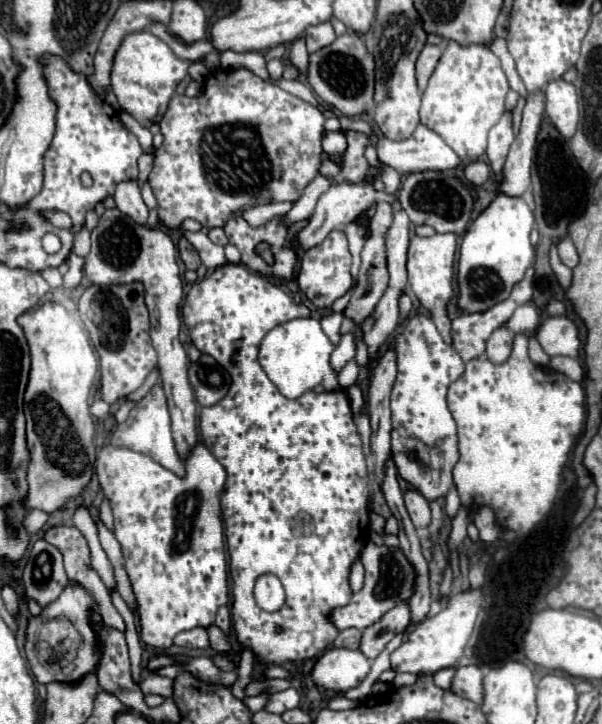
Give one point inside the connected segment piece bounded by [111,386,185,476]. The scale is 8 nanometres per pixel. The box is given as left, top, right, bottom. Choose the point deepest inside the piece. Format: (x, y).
(147, 430)

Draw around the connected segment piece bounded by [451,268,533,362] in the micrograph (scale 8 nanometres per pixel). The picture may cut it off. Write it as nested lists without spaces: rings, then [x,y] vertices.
[[[533,268],[527,270],[527,276],[513,288],[511,296],[509,296],[507,300],[503,300],[503,302],[499,302],[499,304],[487,308],[485,312],[473,312],[473,314],[461,312],[457,318],[453,318],[453,322],[451,322],[451,344],[453,344],[453,348],[459,352],[459,356],[461,356],[465,362],[469,362],[469,360],[481,356],[481,354],[485,352],[485,342],[487,342],[487,338],[491,336],[491,332],[497,330],[499,326],[503,326],[503,324],[511,318],[511,314],[515,312],[517,306],[529,302],[529,300],[531,300],[531,294],[533,294]]]

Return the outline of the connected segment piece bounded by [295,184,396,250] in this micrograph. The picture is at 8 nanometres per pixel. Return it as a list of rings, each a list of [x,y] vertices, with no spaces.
[[[333,184],[325,194],[321,194],[319,202],[317,202],[317,208],[315,212],[311,214],[309,222],[305,228],[301,228],[297,234],[295,234],[295,240],[297,244],[303,248],[303,250],[309,250],[317,244],[321,244],[325,240],[325,236],[335,230],[335,228],[345,228],[349,222],[353,222],[355,218],[359,218],[359,214],[369,208],[373,202],[377,200],[393,203],[396,197],[392,194],[386,194],[385,192],[375,192],[373,184],[365,184],[365,186],[359,186],[359,184]]]

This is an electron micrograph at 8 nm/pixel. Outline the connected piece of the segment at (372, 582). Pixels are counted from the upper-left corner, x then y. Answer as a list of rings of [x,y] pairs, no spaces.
[[[367,544],[361,552],[361,562],[365,566],[365,584],[359,592],[353,594],[351,602],[343,608],[337,608],[333,612],[333,624],[343,630],[343,628],[359,628],[365,630],[371,624],[375,624],[383,614],[387,614],[391,608],[395,608],[399,602],[409,602],[415,590],[415,568],[411,562],[405,558],[401,548],[389,548],[389,546],[375,546]]]

